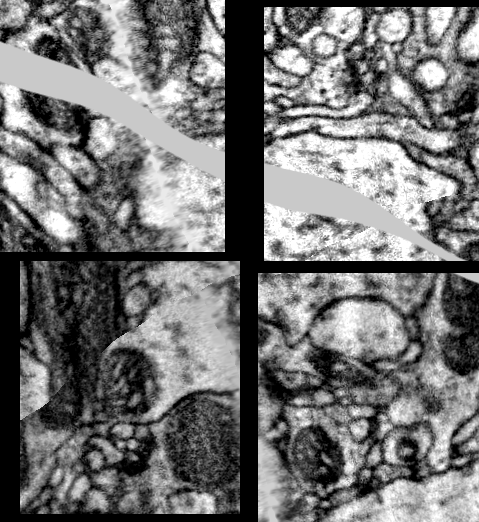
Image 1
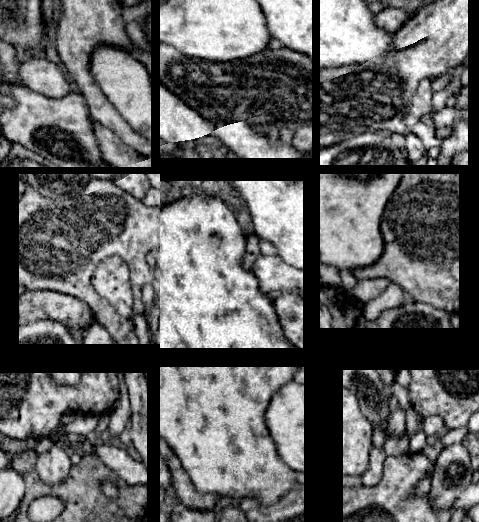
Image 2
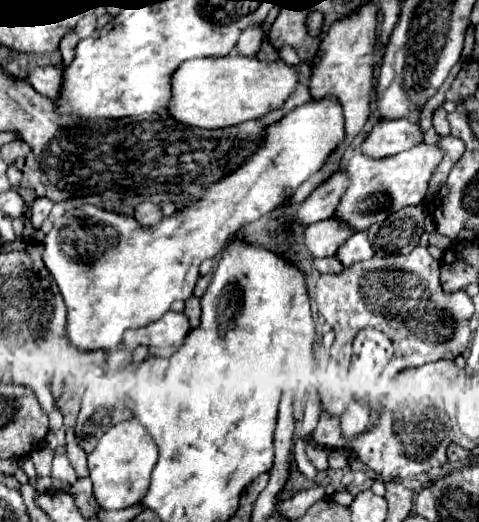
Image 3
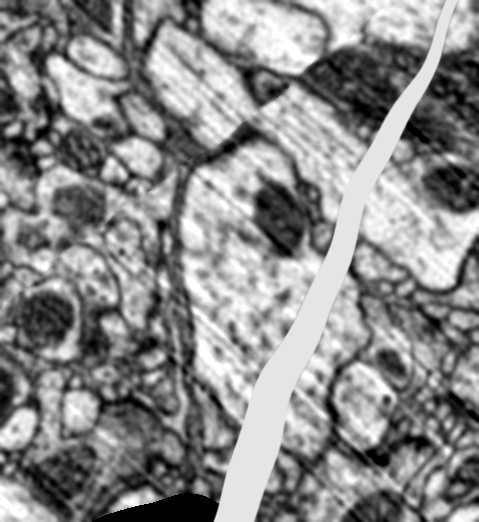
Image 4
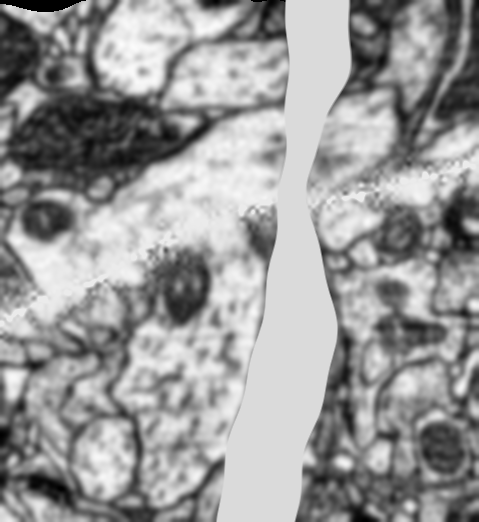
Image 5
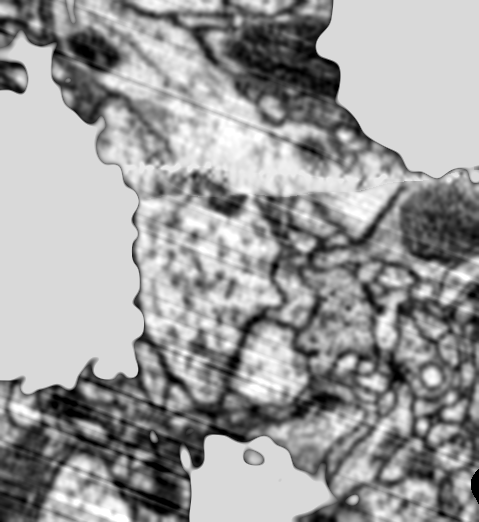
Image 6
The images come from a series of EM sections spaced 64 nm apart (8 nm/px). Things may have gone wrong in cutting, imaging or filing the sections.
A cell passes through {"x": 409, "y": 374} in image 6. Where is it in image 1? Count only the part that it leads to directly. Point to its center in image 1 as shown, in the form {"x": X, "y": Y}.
{"x": 322, "y": 455}

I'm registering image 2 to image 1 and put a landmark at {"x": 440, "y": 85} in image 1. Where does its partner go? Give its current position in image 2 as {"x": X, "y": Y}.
{"x": 119, "y": 496}

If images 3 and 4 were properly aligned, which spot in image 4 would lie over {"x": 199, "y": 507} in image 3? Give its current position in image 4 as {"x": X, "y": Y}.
{"x": 288, "y": 442}

